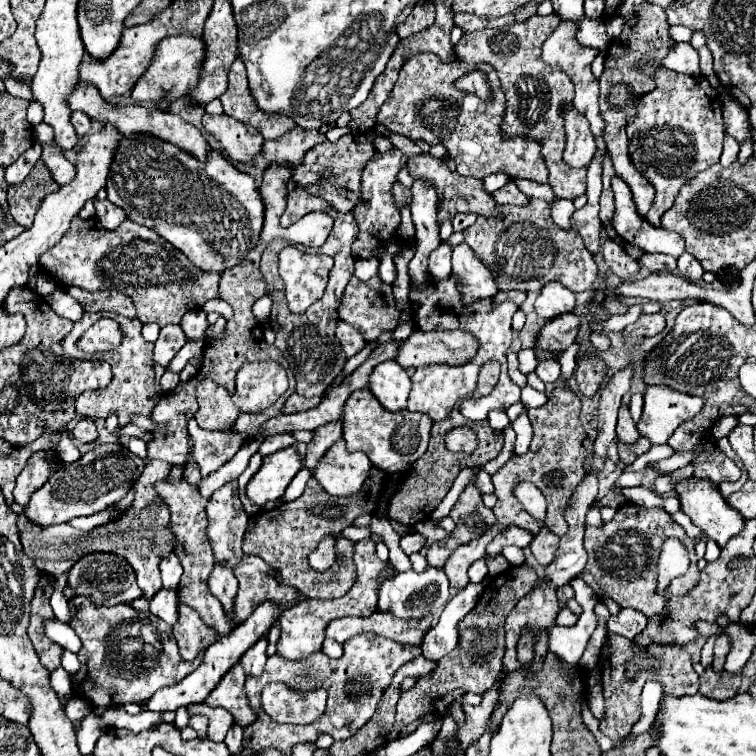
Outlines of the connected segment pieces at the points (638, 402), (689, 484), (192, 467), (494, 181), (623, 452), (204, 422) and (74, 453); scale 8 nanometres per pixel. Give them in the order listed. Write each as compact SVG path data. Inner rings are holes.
M636 393L631 396L629 402L629 411L632 419L637 423L641 418L642 410L644 405L643 394Z
M682 478L674 484L674 492L680 500L680 508L684 514L690 516L690 520L710 538L714 540L718 546L724 546L734 534L738 534L744 528L744 518L740 512L736 512L734 508L730 508L726 504L726 500L722 498L718 486L714 482L710 482L708 478Z
M189 437L188 440L188 458L186 458L186 466L184 466L184 478L188 480L188 484L192 484L192 486L198 486L200 484L200 468L198 468L198 464L194 462L194 458L192 458L192 452L194 452L194 442L192 442L192 438Z
M490 174L490 176L484 178L484 190L490 194L490 192L502 188L508 180L510 180L510 176L504 176L504 174Z
M640 438L636 444L618 444L618 456L620 456L620 462L624 464L624 466L630 466L638 456L642 456L644 452L648 452L650 450L650 442L648 442L648 438Z
M200 376L196 384L196 402L198 412L194 414L196 422L204 430L230 430L236 424L236 406L230 402L226 388L220 388L214 380Z
M62 430L60 432L64 438L62 438L62 442L58 444L58 448L56 448L56 452L58 452L58 456L64 460L64 462L76 462L78 458L80 458L80 452L78 452L78 448L74 446L74 442L68 438L68 430Z

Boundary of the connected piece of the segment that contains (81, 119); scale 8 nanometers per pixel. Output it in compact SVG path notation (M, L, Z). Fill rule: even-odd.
M72 112L70 120L72 120L78 136L86 136L90 132L90 128L92 128L92 120L84 112Z

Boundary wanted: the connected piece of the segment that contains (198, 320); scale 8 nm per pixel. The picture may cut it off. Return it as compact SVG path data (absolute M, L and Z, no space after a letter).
M194 308L194 310L188 310L186 316L182 318L180 322L184 334L188 340L202 340L204 336L204 330L208 328L208 320L206 320L206 312L200 310L200 308Z

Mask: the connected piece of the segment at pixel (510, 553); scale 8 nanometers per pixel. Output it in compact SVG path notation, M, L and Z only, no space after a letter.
M517 546L505 547L502 550L501 555L503 555L508 560L508 562L514 566L520 565L526 560L523 550Z

